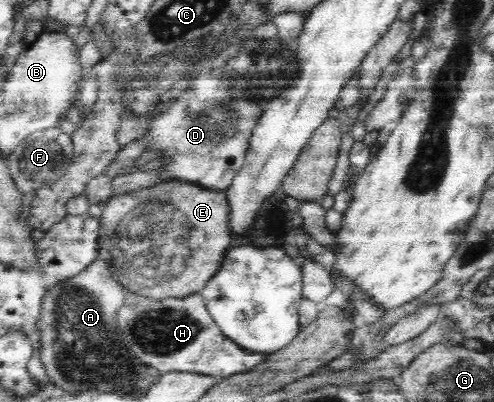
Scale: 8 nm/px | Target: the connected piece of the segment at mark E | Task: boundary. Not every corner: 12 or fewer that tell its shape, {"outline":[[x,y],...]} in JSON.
{"outline":[[168,181],[107,200],[126,291],[200,293],[234,243],[227,193]]}

